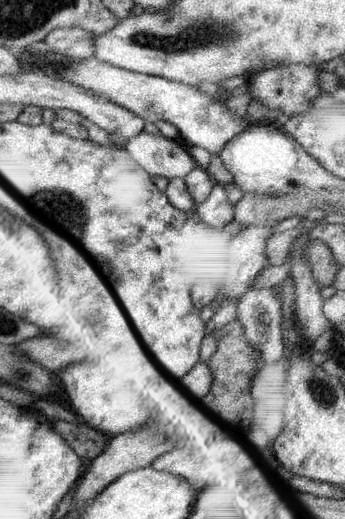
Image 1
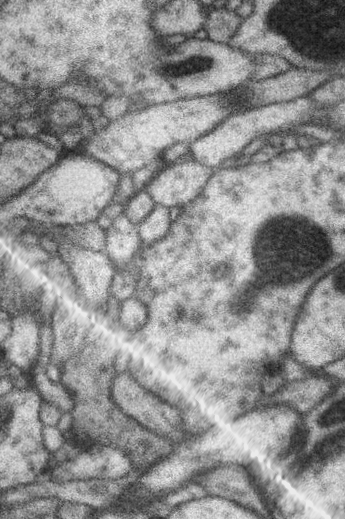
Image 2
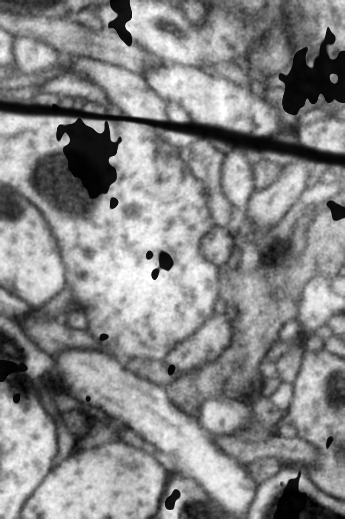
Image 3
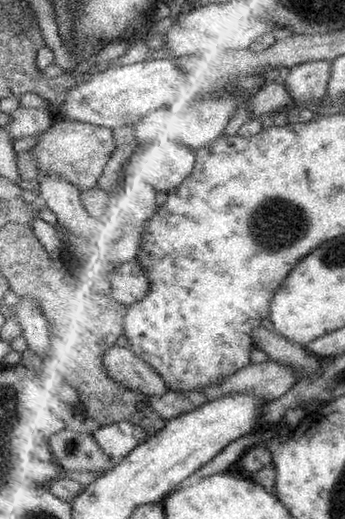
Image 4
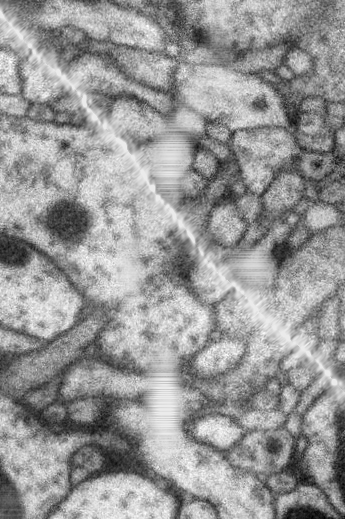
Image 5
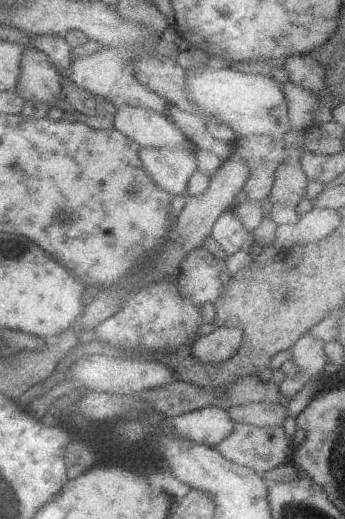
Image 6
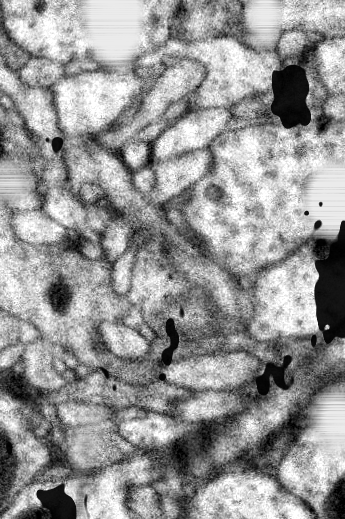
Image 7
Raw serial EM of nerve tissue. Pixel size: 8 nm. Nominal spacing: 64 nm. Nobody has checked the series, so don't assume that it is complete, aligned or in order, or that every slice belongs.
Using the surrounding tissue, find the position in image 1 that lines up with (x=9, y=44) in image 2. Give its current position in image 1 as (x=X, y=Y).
(x=336, y=13)

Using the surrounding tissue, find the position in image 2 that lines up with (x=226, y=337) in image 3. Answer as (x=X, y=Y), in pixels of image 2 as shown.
(x=113, y=387)

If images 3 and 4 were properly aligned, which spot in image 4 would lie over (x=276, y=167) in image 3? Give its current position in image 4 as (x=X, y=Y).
(x=78, y=192)

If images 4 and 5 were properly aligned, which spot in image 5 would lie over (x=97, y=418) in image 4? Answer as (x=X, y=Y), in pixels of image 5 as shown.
(x=247, y=416)

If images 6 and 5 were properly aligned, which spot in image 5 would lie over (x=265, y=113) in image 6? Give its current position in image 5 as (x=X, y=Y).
(x=261, y=108)

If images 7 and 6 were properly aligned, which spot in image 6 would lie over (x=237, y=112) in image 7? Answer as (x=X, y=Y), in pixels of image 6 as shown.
(x=107, y=112)

